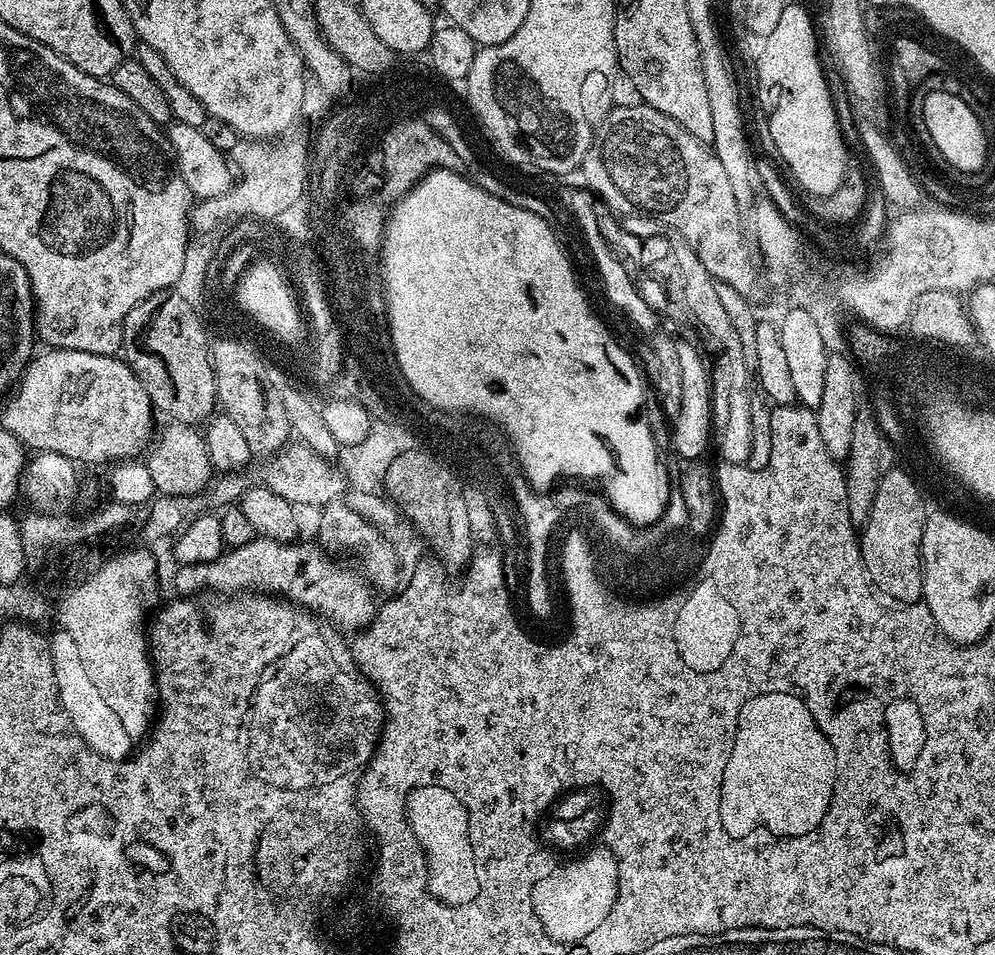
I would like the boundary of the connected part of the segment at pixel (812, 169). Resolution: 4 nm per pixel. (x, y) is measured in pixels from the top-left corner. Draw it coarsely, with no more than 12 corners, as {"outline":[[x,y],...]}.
{"outline":[[799,2],[760,45],[768,136],[808,196],[849,167],[818,28]]}

